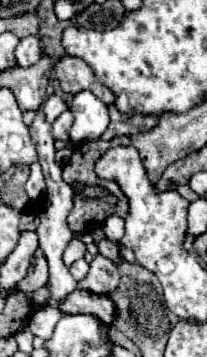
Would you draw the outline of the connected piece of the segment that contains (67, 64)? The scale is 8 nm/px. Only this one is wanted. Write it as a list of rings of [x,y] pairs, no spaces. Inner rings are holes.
[[[64,55],[56,65],[56,75],[60,79],[62,91],[66,91],[66,93],[80,93],[80,91],[88,89],[96,97],[100,97],[106,105],[116,103],[114,91],[110,91],[106,85],[102,85],[98,81],[98,77],[94,75],[94,71],[78,57]]]

